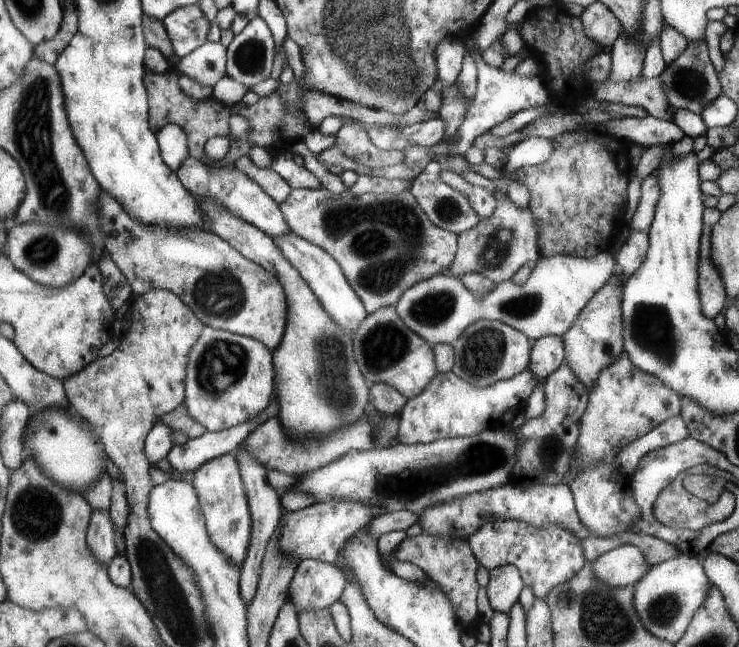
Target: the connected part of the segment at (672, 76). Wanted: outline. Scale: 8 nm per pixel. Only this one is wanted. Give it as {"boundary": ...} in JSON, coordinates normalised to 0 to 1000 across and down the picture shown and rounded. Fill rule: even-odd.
{"boundary":[[[954,62],[932,63],[927,80],[907,100],[901,100],[893,121],[908,165],[931,168],[949,178],[950,170],[959,158],[977,144],[976,127],[970,108],[959,90],[959,74]]]}

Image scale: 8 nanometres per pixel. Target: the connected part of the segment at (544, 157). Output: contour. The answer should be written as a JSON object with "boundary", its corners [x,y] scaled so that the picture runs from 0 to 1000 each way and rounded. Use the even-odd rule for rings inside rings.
{"boundary":[[[719,212],[709,215],[689,232],[687,255],[694,264],[705,257],[733,253],[742,249],[751,230],[750,218],[743,213]]]}

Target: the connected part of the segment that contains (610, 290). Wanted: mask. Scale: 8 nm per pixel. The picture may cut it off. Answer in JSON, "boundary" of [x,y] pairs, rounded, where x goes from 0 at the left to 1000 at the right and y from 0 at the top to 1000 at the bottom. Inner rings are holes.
{"boundary":[[[832,422],[792,473],[777,502],[762,519],[763,558],[773,566],[779,584],[783,584],[796,606],[805,600],[811,580],[834,560],[844,541],[844,493],[840,481],[843,439],[840,422]]]}

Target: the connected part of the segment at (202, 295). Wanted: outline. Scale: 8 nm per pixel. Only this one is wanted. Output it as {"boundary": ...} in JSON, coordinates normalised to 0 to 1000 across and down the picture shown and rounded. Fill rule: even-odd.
{"boundary":[[[139,291],[137,304],[139,354],[147,365],[145,383],[152,399],[176,431],[179,456],[191,456],[208,445],[225,447],[241,456],[267,487],[277,504],[345,522],[367,543],[380,532],[390,507],[390,461],[375,427],[333,399],[310,374],[273,354],[214,354],[181,340],[171,320]]]}

